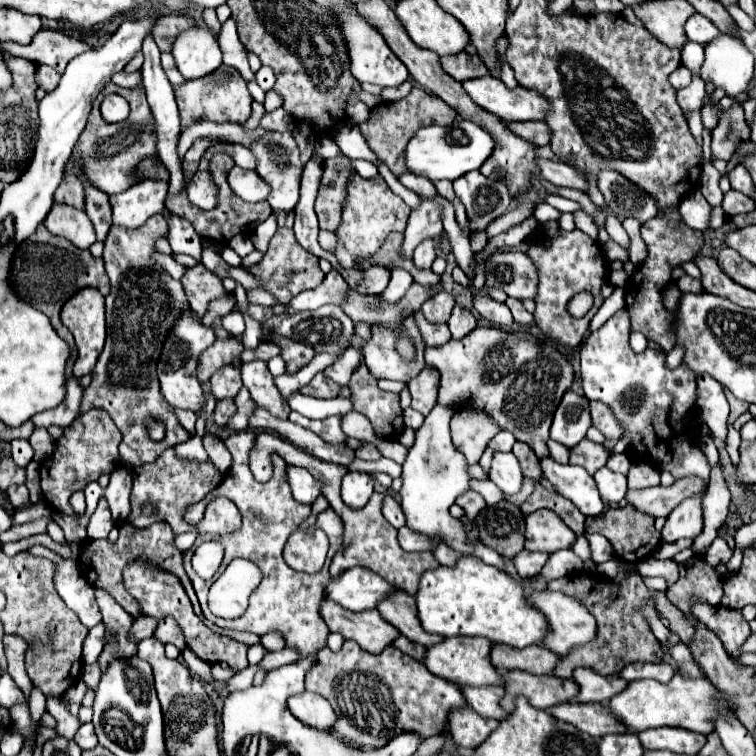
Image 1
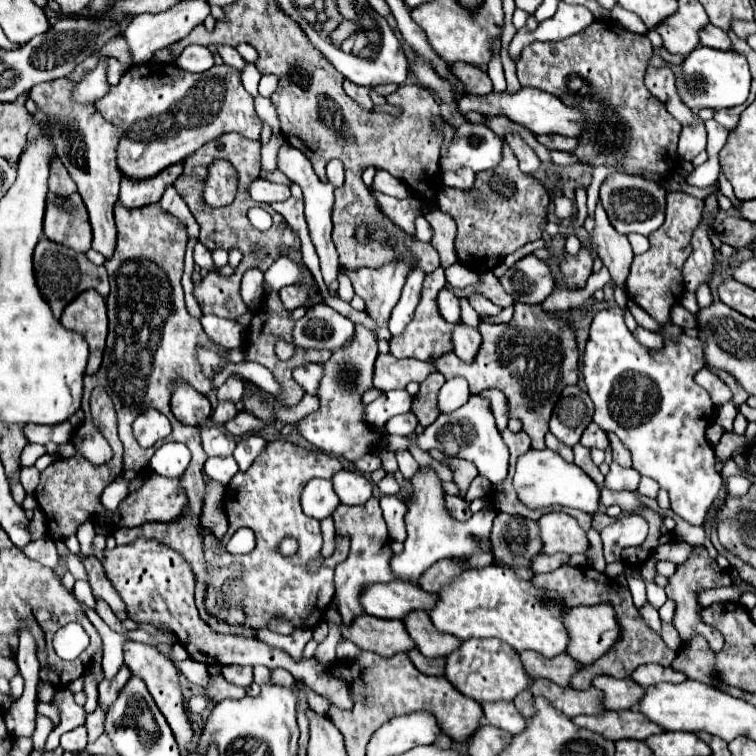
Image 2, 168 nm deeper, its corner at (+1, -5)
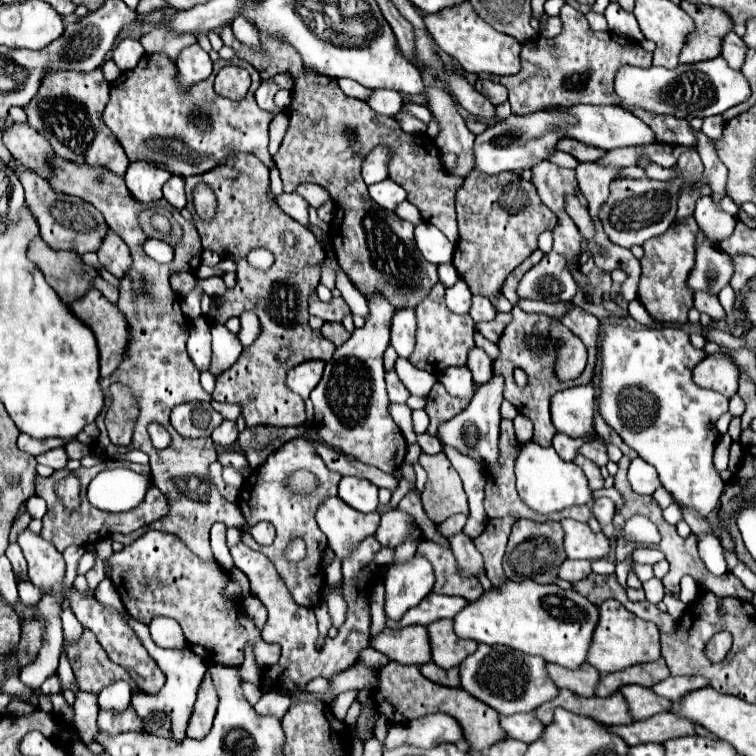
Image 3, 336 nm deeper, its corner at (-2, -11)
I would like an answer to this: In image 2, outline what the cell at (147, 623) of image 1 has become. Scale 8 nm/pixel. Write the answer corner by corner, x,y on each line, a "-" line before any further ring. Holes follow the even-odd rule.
83,605
83,609
87,611
91,623
97,627
101,639
103,639
103,673
105,673
105,679
113,679
117,675
117,669
121,667
121,659
123,659
123,643
127,641
125,635
119,635
115,631
111,631
103,619
93,611
93,609
87,609

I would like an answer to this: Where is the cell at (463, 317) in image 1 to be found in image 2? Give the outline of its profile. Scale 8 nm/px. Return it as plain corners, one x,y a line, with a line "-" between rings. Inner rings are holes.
459,325
453,331
453,345
455,345
455,355
461,361
473,361
477,349
481,347
481,333
467,325

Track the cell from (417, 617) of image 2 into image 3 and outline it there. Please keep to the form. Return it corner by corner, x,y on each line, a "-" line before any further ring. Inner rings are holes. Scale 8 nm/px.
438,619
428,625
428,637
432,647
432,661
442,669
460,665
478,647
472,641
456,639
456,633
452,631
452,619

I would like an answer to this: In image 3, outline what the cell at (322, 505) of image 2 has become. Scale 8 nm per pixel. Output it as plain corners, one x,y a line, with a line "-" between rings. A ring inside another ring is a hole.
328,497
320,503
316,511
316,523
320,531
328,537
328,545
335,553
335,559
324,571
326,583
336,583
342,579
341,563
348,555
348,547
360,543
360,539
372,535
378,527
380,515
360,513
348,507
340,497

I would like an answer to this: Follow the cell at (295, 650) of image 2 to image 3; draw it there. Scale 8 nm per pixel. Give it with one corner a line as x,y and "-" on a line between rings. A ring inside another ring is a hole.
249,595
243,600
242,606
244,611
253,619
256,626
262,630
268,616
267,609
263,603
257,597

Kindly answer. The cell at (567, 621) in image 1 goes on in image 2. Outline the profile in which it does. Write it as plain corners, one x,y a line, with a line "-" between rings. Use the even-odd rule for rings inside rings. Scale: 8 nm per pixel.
607,603
571,607
565,615
565,625
571,637
567,653
581,661
581,665
591,665
603,657
621,637
615,609

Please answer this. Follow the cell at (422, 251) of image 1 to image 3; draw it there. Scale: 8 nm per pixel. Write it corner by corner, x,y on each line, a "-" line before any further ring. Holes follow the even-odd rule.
402,307
392,319
392,339
390,345
400,357
408,357
414,347
416,335
416,313
412,307

